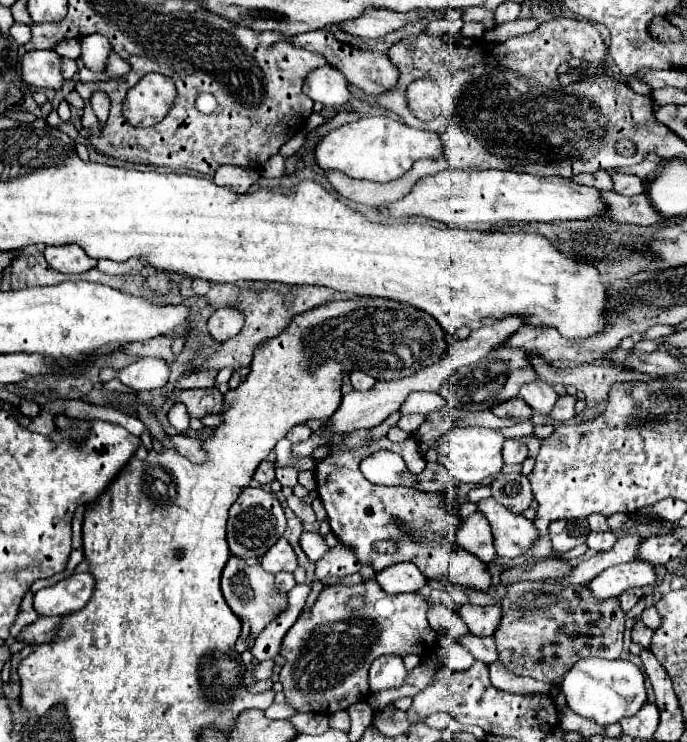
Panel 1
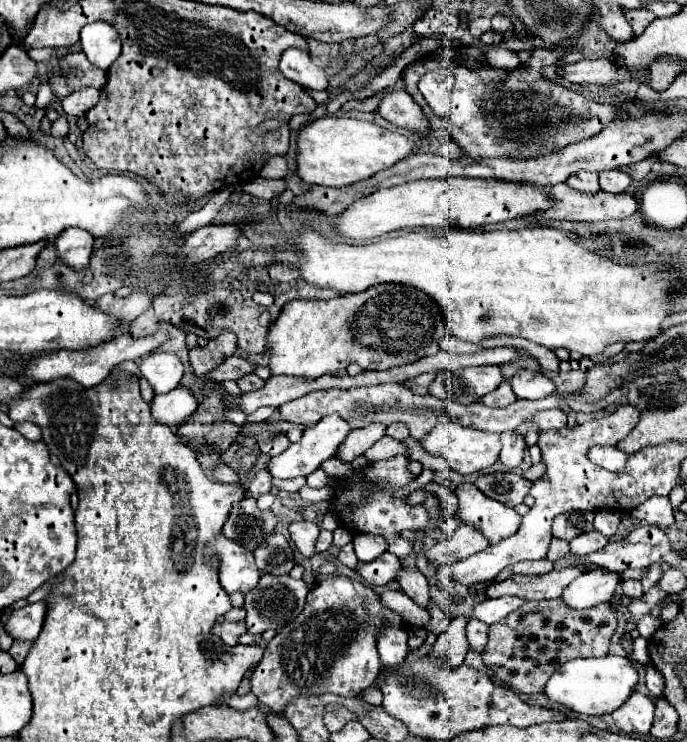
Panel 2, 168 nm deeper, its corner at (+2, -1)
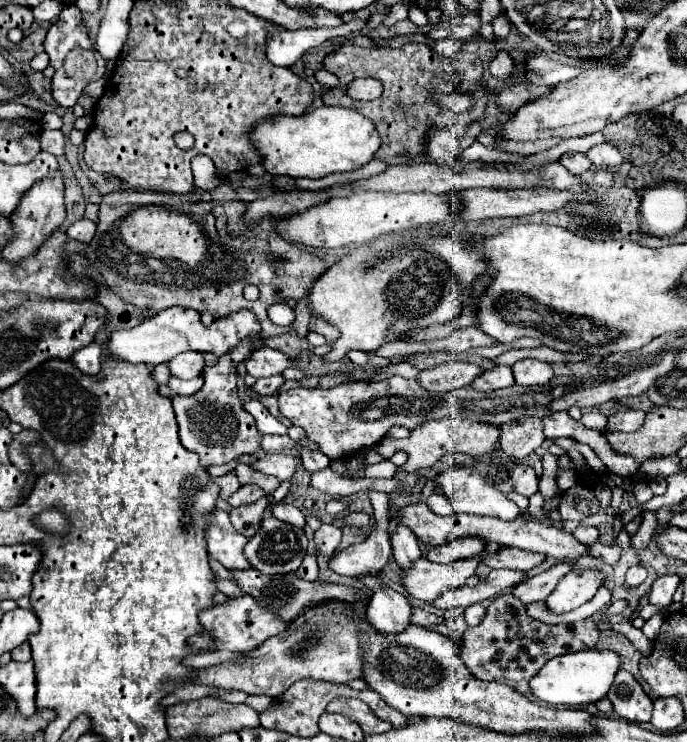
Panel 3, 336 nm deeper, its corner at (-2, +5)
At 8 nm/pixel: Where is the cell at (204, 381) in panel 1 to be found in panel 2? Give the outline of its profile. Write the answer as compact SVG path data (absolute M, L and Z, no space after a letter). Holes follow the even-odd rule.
M229 357L229 359L225 359L215 371L211 371L209 377L211 377L215 383L223 383L223 381L227 381L227 379L237 381L237 379L241 379L241 377L253 373L253 371L255 371L255 363L251 363L249 359Z

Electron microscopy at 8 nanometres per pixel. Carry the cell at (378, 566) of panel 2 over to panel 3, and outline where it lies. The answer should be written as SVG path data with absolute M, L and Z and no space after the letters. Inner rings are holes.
M367 491L371 503L373 503L376 528L365 543L351 545L343 549L339 555L335 555L329 563L333 571L339 575L379 575L381 569L391 559L391 541L387 535L389 525L389 495L383 492ZM381 497L381 499L377 499ZM385 507L385 509L383 509Z

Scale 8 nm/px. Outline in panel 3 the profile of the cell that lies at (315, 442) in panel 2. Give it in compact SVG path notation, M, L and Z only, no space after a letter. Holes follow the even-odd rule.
M271 453L271 455L263 455L253 469L265 473L265 475L273 475L279 481L291 481L293 473L297 471L297 455L295 453Z

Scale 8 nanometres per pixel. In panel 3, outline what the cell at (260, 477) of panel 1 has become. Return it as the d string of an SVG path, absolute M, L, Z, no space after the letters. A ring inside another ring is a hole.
M253 483L249 485L241 485L231 497L229 497L229 505L231 507L237 507L237 505L245 505L245 503L253 503L253 501L259 501L261 497L265 495L265 491Z

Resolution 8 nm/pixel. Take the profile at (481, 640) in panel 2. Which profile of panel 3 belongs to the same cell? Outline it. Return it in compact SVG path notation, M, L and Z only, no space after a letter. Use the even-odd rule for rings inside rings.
M477 603L477 605L471 605L471 607L467 607L467 611L465 611L465 621L473 627L473 625L479 625L481 621L483 621L483 617L485 617L485 605L481 605L481 603Z

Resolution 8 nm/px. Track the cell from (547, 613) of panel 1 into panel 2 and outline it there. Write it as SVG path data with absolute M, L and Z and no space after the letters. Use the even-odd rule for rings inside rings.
M551 599L545 603L527 603L523 609L513 611L501 623L493 623L489 627L489 641L485 645L485 651L481 653L485 667L491 669L491 673L509 689L517 693L541 693L549 675L555 671L557 665L577 659L577 657L605 657L609 651L609 639L615 633L617 627L617 613L611 609L609 603L591 607L591 609L569 609L561 599Z

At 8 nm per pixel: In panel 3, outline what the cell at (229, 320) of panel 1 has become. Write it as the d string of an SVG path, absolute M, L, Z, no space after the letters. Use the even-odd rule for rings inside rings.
M241 339L237 347L223 353L215 365L205 365L201 377L205 385L193 397L173 397L173 407L179 423L181 445L199 455L203 467L223 465L239 455L255 453L259 449L261 433L255 427L255 419L241 407L237 395L237 367L241 361L251 357L253 341Z

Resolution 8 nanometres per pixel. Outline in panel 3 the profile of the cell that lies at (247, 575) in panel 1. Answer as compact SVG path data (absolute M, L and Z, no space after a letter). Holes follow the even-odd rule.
M215 509L209 517L209 527L205 531L205 541L209 547L209 555L219 561L229 571L247 571L253 565L243 553L247 545L247 537L235 531L229 521L229 513L223 509Z

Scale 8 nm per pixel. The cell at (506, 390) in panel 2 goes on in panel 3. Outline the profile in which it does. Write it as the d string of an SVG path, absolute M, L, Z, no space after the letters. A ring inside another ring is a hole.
M497 365L497 367L485 371L471 387L477 391L497 391L497 389L511 387L511 385L515 385L515 377L513 377L511 367Z

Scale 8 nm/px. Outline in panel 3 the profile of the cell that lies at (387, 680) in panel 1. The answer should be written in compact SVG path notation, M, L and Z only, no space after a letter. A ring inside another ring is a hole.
M359 577L371 589L367 621L377 633L403 633L411 625L411 603L405 595L385 587L377 577Z

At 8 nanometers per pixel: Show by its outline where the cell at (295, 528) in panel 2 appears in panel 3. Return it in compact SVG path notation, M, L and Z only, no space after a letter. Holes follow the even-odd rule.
M275 503L275 507L271 509L271 513L273 513L273 517L277 517L277 519L281 519L285 523L291 523L297 529L305 529L305 525L307 525L305 513L299 507L295 507L295 505Z

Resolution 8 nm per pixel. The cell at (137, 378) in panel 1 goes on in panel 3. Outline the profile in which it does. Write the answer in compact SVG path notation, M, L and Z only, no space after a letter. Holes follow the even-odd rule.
M183 351L183 353L175 355L171 361L167 361L167 367L169 367L171 377L193 379L193 377L201 375L205 361L203 361L201 353L197 353L197 351Z

